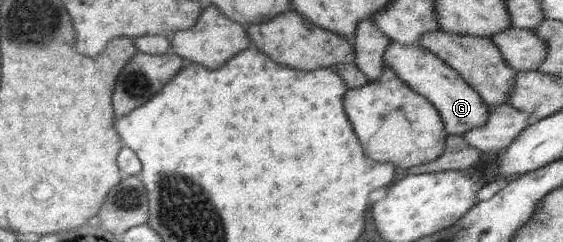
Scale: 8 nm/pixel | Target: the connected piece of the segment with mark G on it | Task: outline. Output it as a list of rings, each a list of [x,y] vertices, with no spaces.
[[[393,41],[385,49],[383,60],[411,90],[433,103],[449,134],[462,135],[487,122],[489,105],[484,102],[481,95],[473,90],[454,68],[420,44],[404,45]]]

